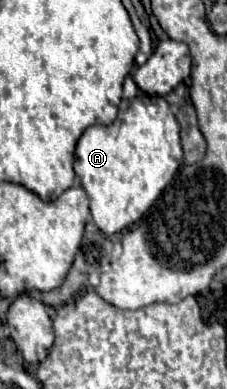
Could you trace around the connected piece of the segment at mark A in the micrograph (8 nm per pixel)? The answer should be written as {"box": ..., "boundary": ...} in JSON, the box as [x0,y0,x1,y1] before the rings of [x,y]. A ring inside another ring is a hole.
{"box":[74,96,182,236],"boundary":[[[136,96],[120,102],[118,118],[110,126],[90,126],[76,144],[74,172],[90,198],[96,226],[112,236],[148,216],[148,208],[182,166],[180,126],[162,96]]]}

